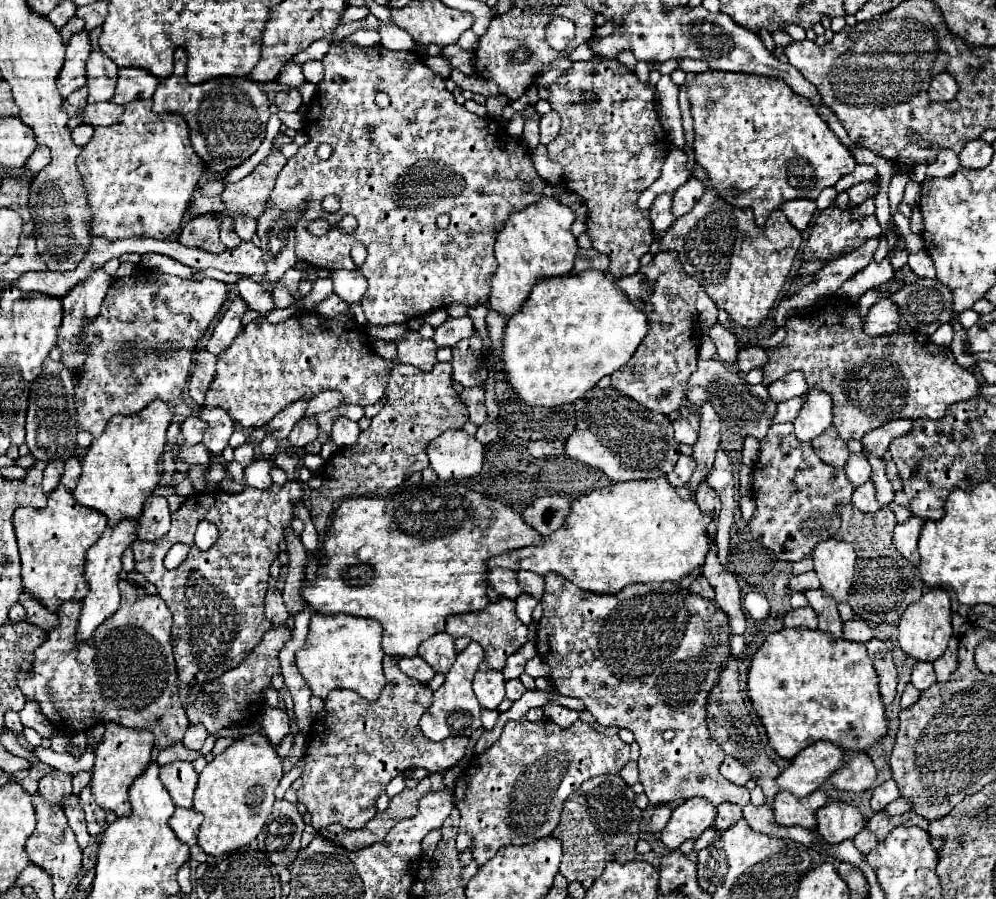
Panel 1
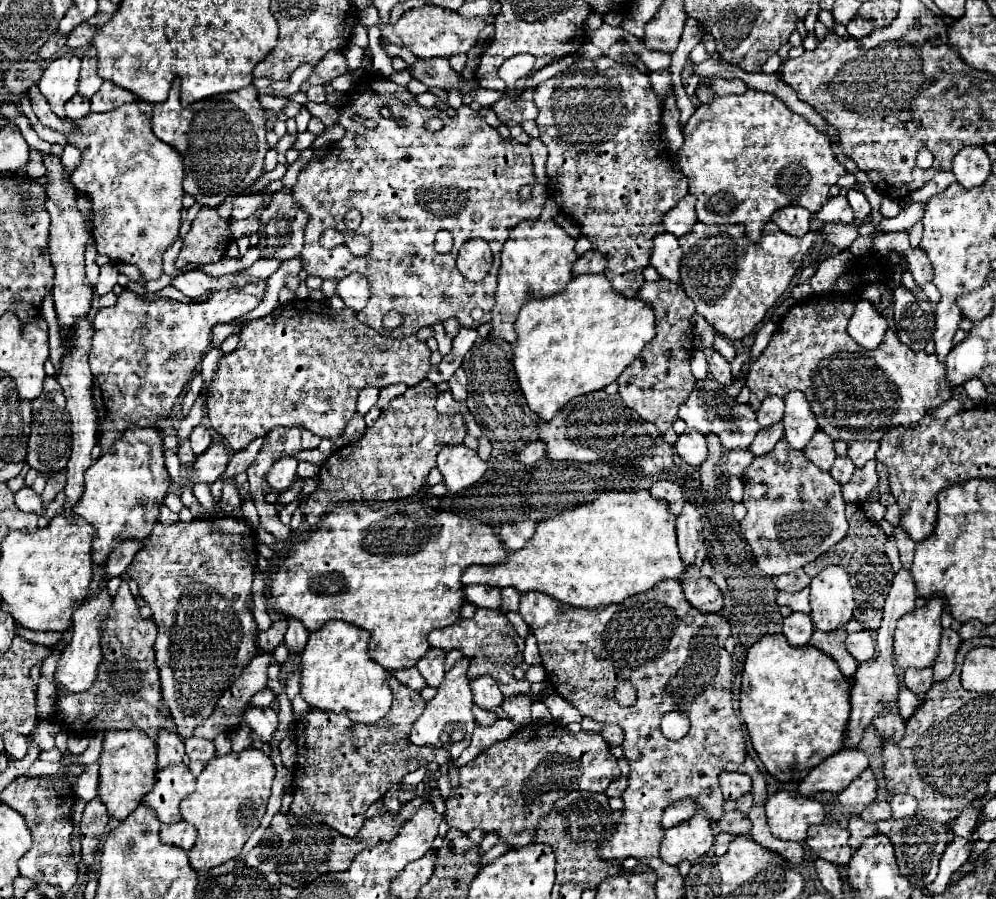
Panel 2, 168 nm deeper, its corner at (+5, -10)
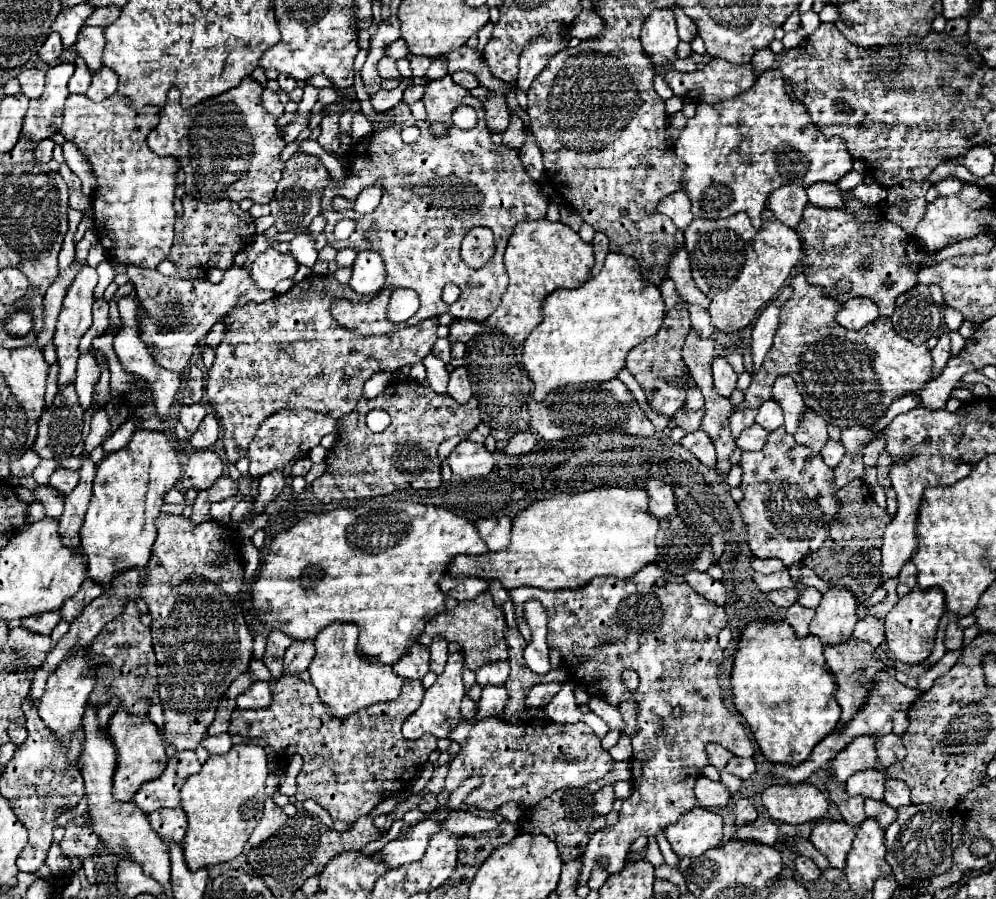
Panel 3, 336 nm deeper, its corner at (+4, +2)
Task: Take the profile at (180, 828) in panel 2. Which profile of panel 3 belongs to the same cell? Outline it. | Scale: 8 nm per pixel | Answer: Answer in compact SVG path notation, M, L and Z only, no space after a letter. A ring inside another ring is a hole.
M182 807L176 809L158 809L150 813L152 829L162 837L176 843L182 843L188 829L188 817Z

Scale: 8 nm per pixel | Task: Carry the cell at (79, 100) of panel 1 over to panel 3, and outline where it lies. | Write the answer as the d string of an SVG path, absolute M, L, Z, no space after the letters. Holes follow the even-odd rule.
M78 57L78 59L76 59L76 71L74 71L74 75L72 75L70 83L68 83L68 91L70 91L70 93L80 93L80 95L84 95L86 89L88 89L88 85L90 85L90 79L92 79L92 73L88 71L86 63Z

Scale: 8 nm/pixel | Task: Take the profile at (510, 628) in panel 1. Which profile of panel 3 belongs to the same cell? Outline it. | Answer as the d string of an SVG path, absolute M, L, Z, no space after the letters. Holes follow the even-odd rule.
M486 591L472 601L460 601L452 611L446 611L446 613L432 617L418 641L430 643L434 635L442 635L446 641L460 643L464 647L466 667L470 671L476 671L486 663L498 663L498 661L508 659L508 643L506 643L506 637L504 637L504 629L506 629L504 613L502 613L500 607L496 607L492 603L490 591Z

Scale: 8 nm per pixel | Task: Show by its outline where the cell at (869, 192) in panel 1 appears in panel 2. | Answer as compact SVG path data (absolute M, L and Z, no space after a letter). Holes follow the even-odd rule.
M845 195L829 197L829 201L815 213L815 217L823 223L853 223L853 209Z

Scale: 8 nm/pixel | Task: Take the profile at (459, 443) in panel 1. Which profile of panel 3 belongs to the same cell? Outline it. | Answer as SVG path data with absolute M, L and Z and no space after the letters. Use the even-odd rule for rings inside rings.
M460 441L454 451L448 455L448 465L454 475L462 479L480 479L486 477L494 467L494 457L484 449L482 443Z

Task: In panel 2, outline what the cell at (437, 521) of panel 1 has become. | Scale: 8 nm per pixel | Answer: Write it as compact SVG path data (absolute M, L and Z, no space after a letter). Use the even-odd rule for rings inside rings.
M391 501L391 503L383 503L379 507L371 507L371 505L343 505L330 507L325 517L319 523L319 529L301 543L295 543L293 549L289 551L289 555L279 563L277 573L269 585L269 597L273 603L273 609L283 615L285 619L297 619L305 625L305 629L309 633L319 631L329 619L339 619L345 623L351 623L355 627L361 627L365 631L369 631L371 639L369 639L369 655L375 663L379 663L383 669L387 671L399 671L399 669L409 669L413 665L417 665L417 661L427 653L429 643L427 643L427 635L429 631L437 629L437 627L449 627L459 619L459 609L465 603L463 601L463 591L461 591L461 573L463 569L467 569L469 565L497 565L499 561L505 561L505 553L503 547L499 545L499 537L493 533L493 527L489 525L481 525L481 523L473 523L469 519L459 517L457 513L451 511L435 511L427 505L415 503L415 501Z

